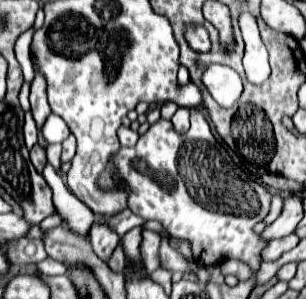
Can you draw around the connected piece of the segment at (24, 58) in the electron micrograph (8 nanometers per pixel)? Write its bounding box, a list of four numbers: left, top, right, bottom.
[16,30,34,84]

